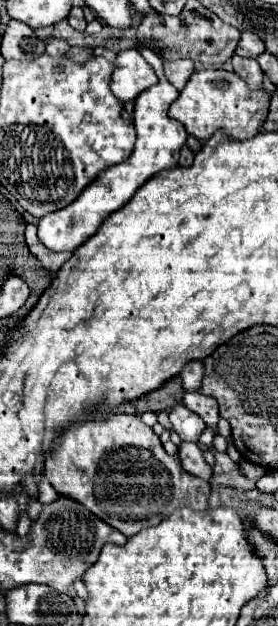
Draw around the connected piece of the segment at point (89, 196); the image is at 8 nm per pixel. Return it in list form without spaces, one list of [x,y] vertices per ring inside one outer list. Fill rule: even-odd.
[[[139,43],[135,47],[141,49],[141,55],[149,61],[149,65],[155,69],[155,73],[159,77],[157,85],[145,89],[135,99],[135,111],[133,111],[133,125],[137,129],[135,149],[127,161],[105,169],[105,173],[101,173],[101,177],[97,177],[97,181],[93,181],[93,185],[89,189],[85,189],[85,193],[81,197],[77,197],[77,201],[73,201],[73,205],[67,205],[65,209],[59,209],[57,213],[49,213],[49,215],[41,217],[37,235],[39,235],[41,243],[51,251],[77,249],[81,243],[87,241],[87,237],[91,237],[99,229],[99,225],[105,221],[105,217],[109,217],[111,213],[121,209],[137,193],[137,189],[147,183],[147,179],[151,179],[155,173],[163,171],[163,169],[169,169],[169,167],[173,169],[179,163],[179,151],[185,145],[187,131],[179,121],[175,121],[167,115],[167,109],[179,97],[179,91],[167,81],[167,77],[163,73],[161,57],[157,57],[151,49],[141,47]]]

